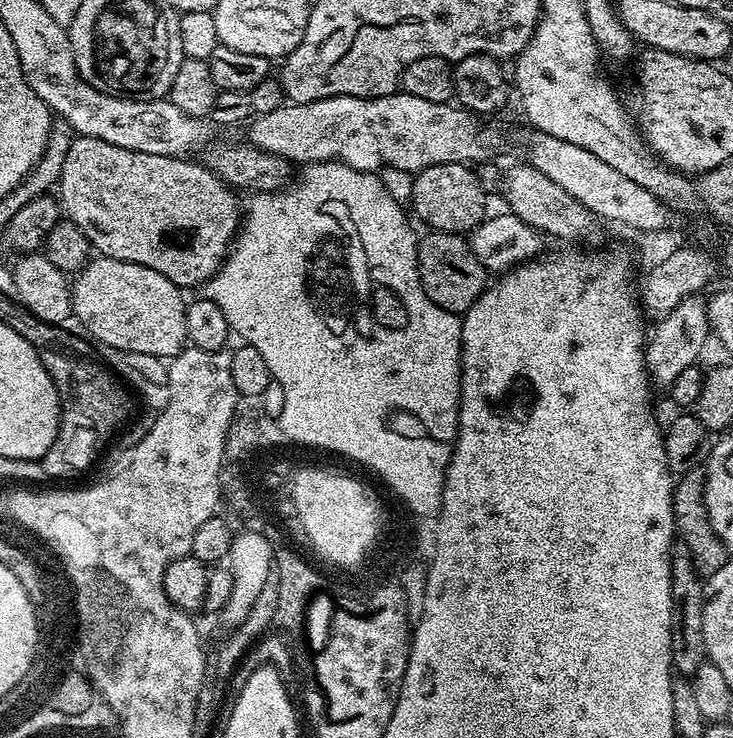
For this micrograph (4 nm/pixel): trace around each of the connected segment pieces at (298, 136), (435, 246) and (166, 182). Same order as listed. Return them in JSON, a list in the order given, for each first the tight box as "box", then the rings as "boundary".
[{"box":[247,90,506,173],"boundary":[[[397,90],[391,96],[379,96],[363,100],[360,96],[335,96],[305,104],[285,103],[284,107],[265,116],[256,116],[247,125],[247,143],[261,148],[271,156],[281,156],[297,165],[316,164],[319,160],[339,160],[354,170],[379,173],[380,169],[397,168],[410,173],[439,164],[475,165],[482,160],[500,158],[506,146],[503,134],[490,124],[483,124],[479,115],[467,108],[449,102],[426,102],[426,98],[414,98],[409,92]]]},{"box":[416,231,490,314],"boundary":[[[425,231],[419,237],[416,249],[418,250],[418,274],[422,290],[442,310],[450,310],[463,314],[474,306],[476,299],[484,292],[490,280],[487,268],[478,262],[478,254],[474,254],[471,243],[459,232]]]},{"box":[58,135,242,290],"boundary":[[[77,135],[72,141],[70,150],[66,150],[66,163],[62,166],[62,174],[58,185],[58,199],[63,215],[81,228],[82,234],[89,240],[91,247],[99,255],[109,256],[122,262],[130,262],[138,266],[146,266],[150,270],[158,270],[170,282],[174,282],[182,290],[189,290],[195,286],[202,286],[224,265],[230,245],[236,239],[236,233],[242,223],[242,200],[237,193],[210,171],[203,162],[196,164],[192,158],[178,156],[163,156],[162,154],[142,154],[134,150],[126,150],[122,146],[114,146],[114,142],[102,142],[102,138]]]}]

